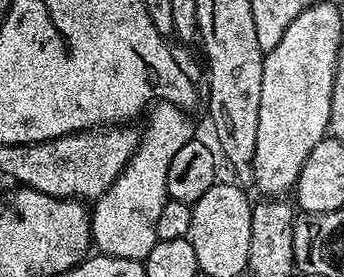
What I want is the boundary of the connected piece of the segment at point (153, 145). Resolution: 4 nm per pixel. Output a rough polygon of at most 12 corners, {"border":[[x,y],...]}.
{"border":[[155,101],[134,155],[96,199],[97,253],[144,260],[158,243],[172,156],[191,115]]}

